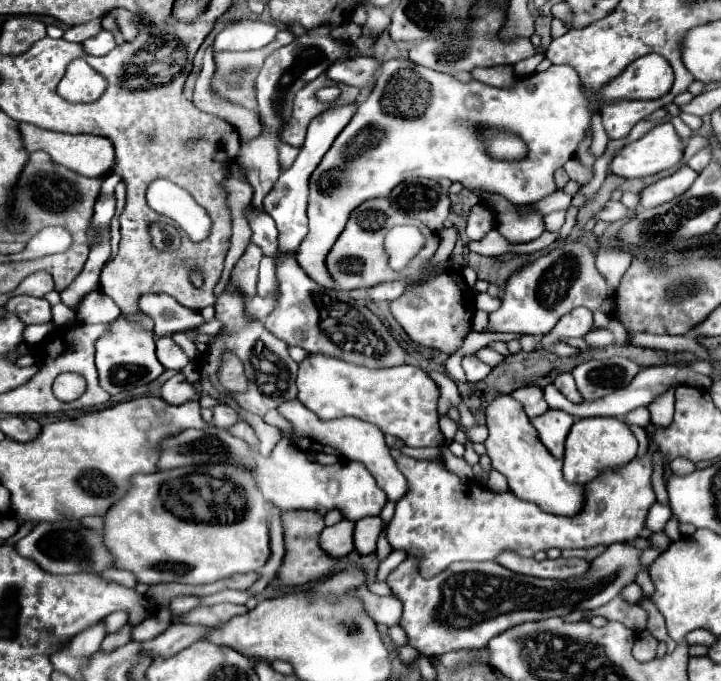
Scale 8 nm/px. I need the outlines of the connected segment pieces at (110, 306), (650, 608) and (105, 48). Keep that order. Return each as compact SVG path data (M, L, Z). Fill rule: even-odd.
M94 289L92 293L86 293L84 301L78 303L80 307L76 309L76 319L80 323L110 323L116 317L120 317L120 309L116 307L116 303L102 293L100 289Z
M646 601L646 603L642 603L642 607L650 613L650 619L648 619L648 631L656 637L656 639L660 639L660 641L666 641L666 645L668 645L668 653L672 653L676 648L675 641L672 641L670 637L668 637L668 633L666 633L666 627L664 627L664 617L662 617L662 613L656 609L656 605L652 605L650 601Z
M102 29L96 37L86 39L82 45L84 45L84 49L86 49L88 55L102 57L102 55L110 53L110 51L116 47L116 41L114 41L114 37L112 37L110 31L104 31L104 29Z

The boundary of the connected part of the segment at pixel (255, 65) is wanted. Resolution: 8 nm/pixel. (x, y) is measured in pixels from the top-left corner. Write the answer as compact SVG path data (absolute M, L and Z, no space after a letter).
M289 30L277 33L275 39L258 49L258 51L246 51L246 53L218 53L214 55L216 61L216 73L212 79L212 85L218 93L230 89L230 93L222 93L230 101L236 101L240 105L248 105L248 109L256 111L255 80L266 59L276 49L288 45L294 41L295 35Z

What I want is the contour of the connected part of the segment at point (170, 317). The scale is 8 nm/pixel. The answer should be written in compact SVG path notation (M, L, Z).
M148 295L140 299L140 311L154 321L154 337L166 337L174 333L190 333L204 323L204 317L196 315L182 305L176 305L168 295Z

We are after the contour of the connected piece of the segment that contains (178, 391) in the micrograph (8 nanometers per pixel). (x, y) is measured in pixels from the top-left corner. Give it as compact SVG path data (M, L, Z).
M182 373L174 375L172 379L168 379L162 385L160 397L172 405L182 405L186 401L200 401L200 393L194 389L192 383L186 381L186 377Z

